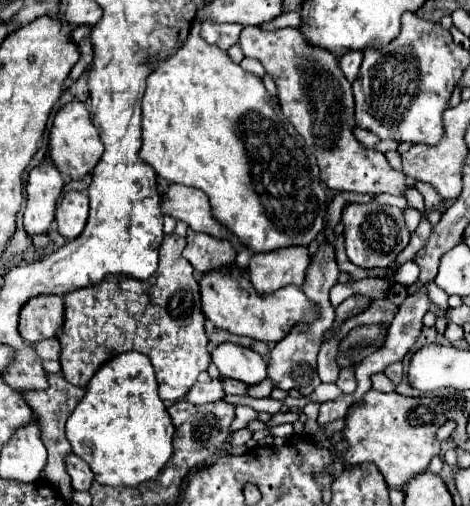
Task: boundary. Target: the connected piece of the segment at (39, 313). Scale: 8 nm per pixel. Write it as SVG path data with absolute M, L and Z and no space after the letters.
M42 294L30 298L20 310L20 336L28 342L40 342L44 338L56 336L58 328L64 322L64 302L62 296Z

